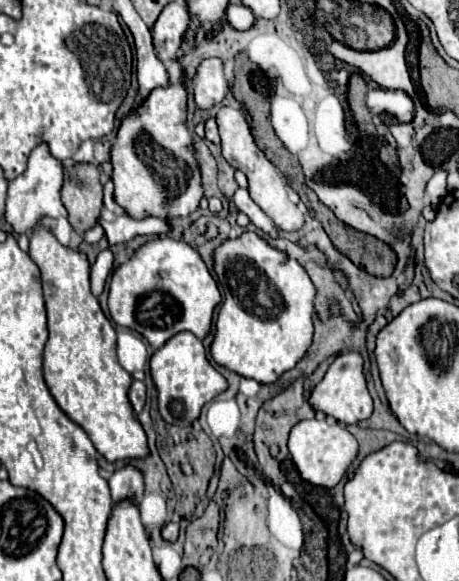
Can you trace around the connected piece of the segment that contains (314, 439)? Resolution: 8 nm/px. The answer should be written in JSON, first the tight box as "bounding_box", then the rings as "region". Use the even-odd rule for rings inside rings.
{"bounding_box":[288,417,358,489],"region":[[[314,417],[308,421],[300,421],[298,425],[292,427],[288,449],[302,479],[306,479],[312,485],[330,489],[340,483],[340,479],[348,473],[348,467],[354,463],[358,455],[358,441],[338,422],[328,423],[326,420]]]}

